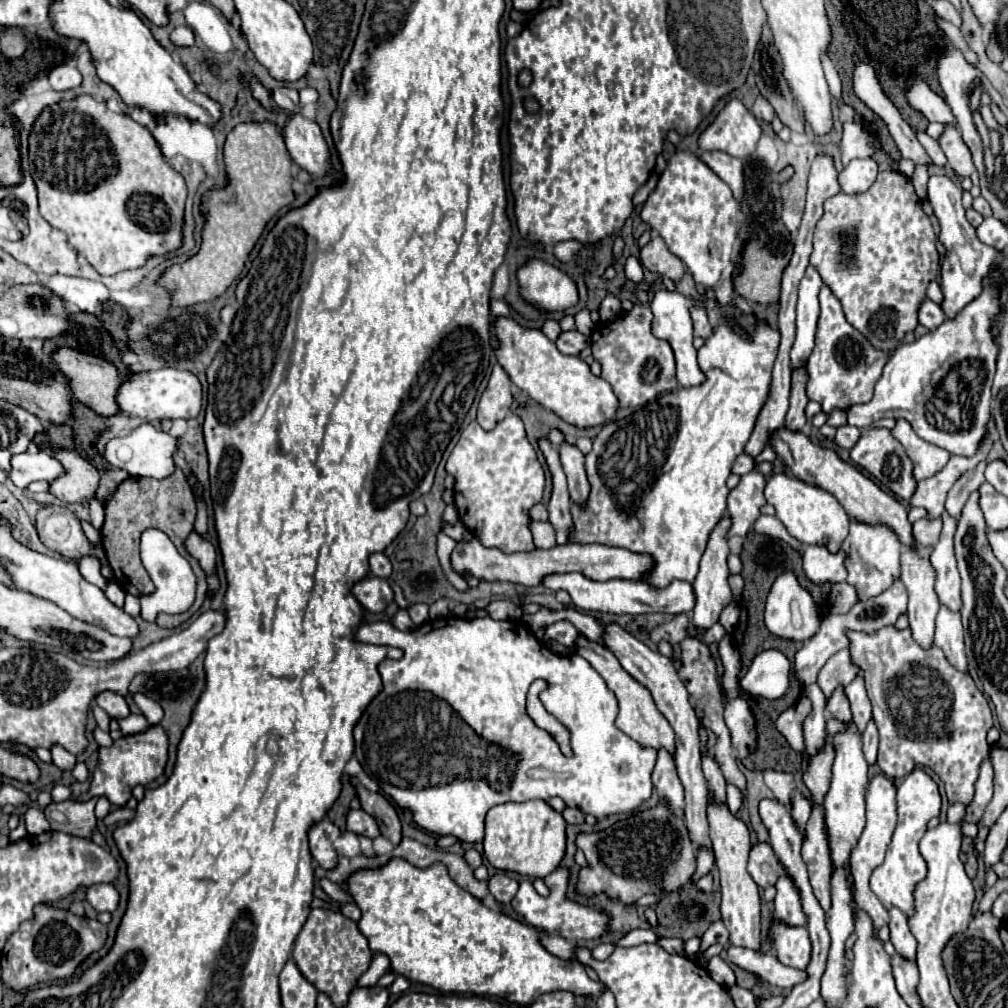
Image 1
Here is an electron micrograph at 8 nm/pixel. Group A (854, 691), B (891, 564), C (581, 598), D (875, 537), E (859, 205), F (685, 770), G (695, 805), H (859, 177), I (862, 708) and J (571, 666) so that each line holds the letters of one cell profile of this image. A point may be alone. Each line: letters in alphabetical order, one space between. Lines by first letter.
A I
B D
C
E
F G
H
J

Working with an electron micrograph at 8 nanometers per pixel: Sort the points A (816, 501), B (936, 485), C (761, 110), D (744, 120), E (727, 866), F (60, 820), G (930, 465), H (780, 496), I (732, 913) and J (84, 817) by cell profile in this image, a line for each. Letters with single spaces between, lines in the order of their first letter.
A H
B
C
D
E I
F J
G

